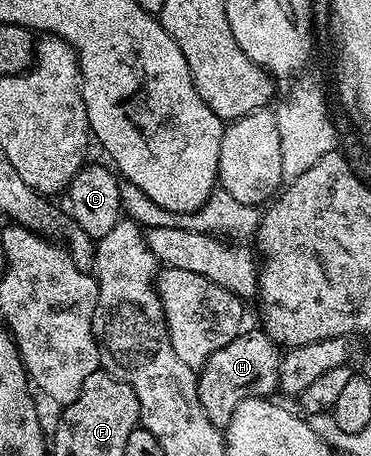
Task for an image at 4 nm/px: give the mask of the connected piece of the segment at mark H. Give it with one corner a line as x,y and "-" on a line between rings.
242,329
223,349
211,353
205,366
200,368
197,377
199,405
207,413
207,421
218,429
224,429
231,421
235,409
245,399
263,399
272,396
278,390
279,365
282,348
274,343
273,338
264,329
249,331

